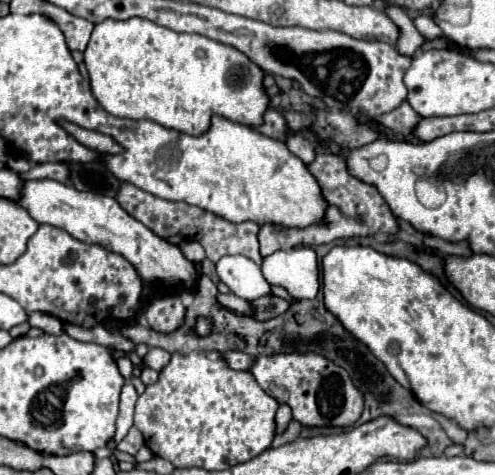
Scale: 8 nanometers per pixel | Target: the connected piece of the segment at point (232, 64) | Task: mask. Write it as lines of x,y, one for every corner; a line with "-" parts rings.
130,18
124,22
104,20
96,24
84,50
84,64
90,74
92,94
108,114
130,120
152,120
166,128
188,132
190,136
208,132
208,120
212,120
212,114
246,126
260,126
270,104
262,84
264,70
256,68
256,64
252,64
252,60
248,60
240,50
200,34
174,32
144,18

